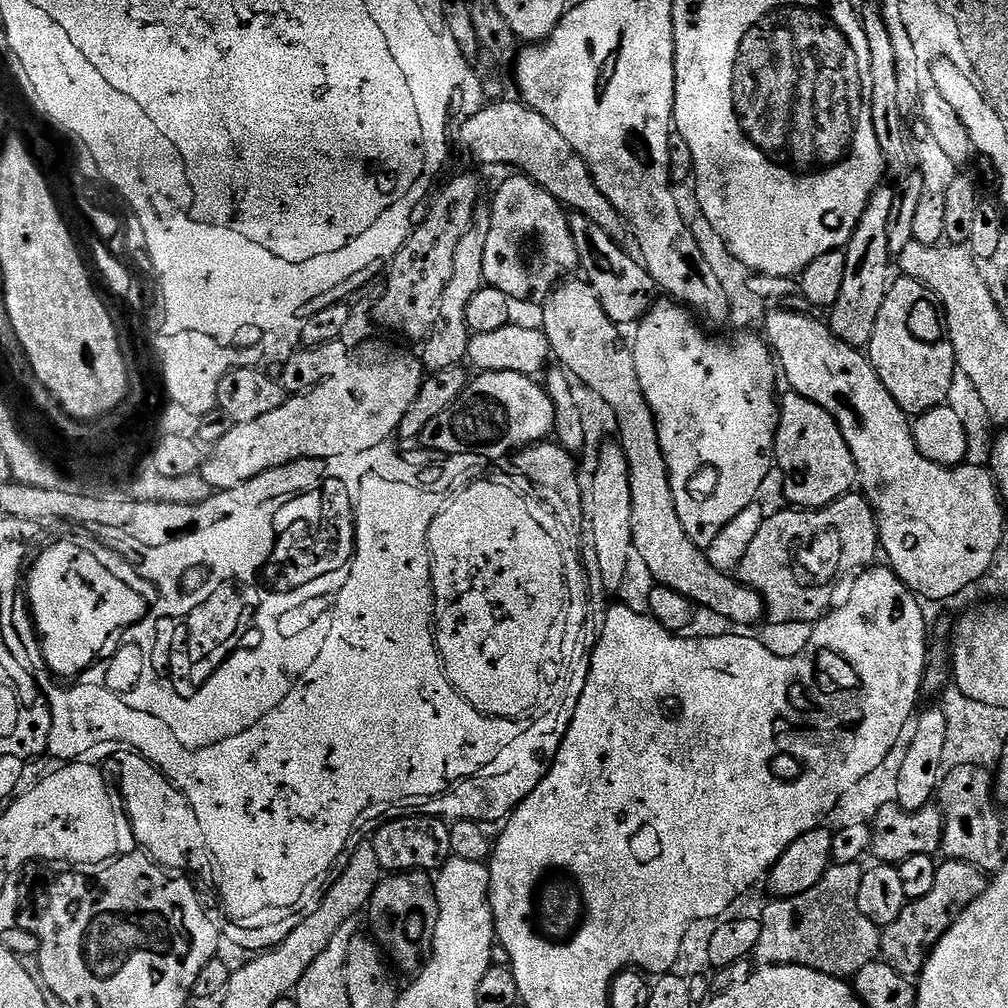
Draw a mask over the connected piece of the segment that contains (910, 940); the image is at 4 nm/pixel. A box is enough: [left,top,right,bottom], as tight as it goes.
[880,859,985,978]

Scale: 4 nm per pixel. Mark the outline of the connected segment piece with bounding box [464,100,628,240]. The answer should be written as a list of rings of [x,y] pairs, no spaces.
[[[504,101],[481,107],[478,114],[470,117],[464,130],[464,140],[468,142],[469,149],[481,159],[485,167],[490,168],[499,163],[517,165],[523,175],[546,190],[561,207],[579,210],[602,233],[614,240],[626,236],[628,229],[620,217],[620,209],[612,197],[604,192],[604,188],[596,186],[587,165],[569,146],[566,138],[546,118],[521,101]]]

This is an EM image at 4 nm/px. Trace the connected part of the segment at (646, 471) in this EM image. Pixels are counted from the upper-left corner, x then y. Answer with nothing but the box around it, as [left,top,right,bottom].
[542,281,766,630]

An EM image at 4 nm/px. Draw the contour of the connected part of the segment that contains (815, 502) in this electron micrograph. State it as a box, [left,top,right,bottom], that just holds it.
[774,392,858,510]

